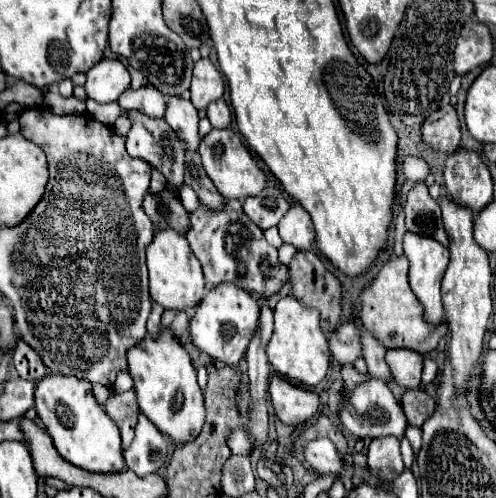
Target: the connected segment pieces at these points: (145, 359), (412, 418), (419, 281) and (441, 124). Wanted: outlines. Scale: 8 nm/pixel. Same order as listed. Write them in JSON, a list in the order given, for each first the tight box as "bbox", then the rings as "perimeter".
[{"bbox":[128,329,204,445],"perimeter":[[[162,329],[158,337],[146,335],[128,349],[128,373],[134,381],[140,411],[176,445],[192,441],[204,425],[204,393],[198,385],[188,351],[172,337],[170,329]]]},{"bbox":[402,389,436,427],"perimeter":[[[420,389],[406,391],[402,395],[402,409],[404,409],[404,415],[410,425],[422,427],[422,423],[434,413],[434,407],[436,407],[434,397],[430,399],[430,395]]]},{"bbox":[404,233,448,327],"perimeter":[[[406,233],[406,237],[404,237],[404,255],[410,261],[410,273],[408,273],[410,287],[416,295],[416,299],[424,307],[424,321],[430,327],[438,327],[442,323],[442,317],[444,317],[442,301],[440,301],[440,283],[442,283],[442,277],[444,277],[444,269],[448,265],[448,249],[444,245],[440,245],[438,241],[430,239],[430,237],[420,237],[420,235]]]},{"bbox":[422,105,460,153],"perimeter":[[[446,105],[446,109],[432,119],[426,119],[422,125],[422,141],[440,151],[440,153],[454,153],[460,147],[460,121],[456,117],[454,107]]]}]

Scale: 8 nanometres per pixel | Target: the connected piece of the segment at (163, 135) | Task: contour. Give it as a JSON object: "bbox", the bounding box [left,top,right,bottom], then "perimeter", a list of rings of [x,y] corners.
{"bbox":[126,111,184,187],"perimeter":[[[126,111],[126,115],[132,121],[132,129],[126,137],[128,153],[154,165],[166,177],[168,187],[180,187],[184,183],[184,143],[176,137],[176,133],[172,133],[172,127],[166,125],[164,119],[154,119],[140,111],[134,113]]]}

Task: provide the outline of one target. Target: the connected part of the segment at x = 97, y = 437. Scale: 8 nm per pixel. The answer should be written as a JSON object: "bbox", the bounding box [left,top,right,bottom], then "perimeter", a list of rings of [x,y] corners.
{"bbox":[34,373,124,473],"perimeter":[[[50,373],[36,383],[34,409],[42,419],[46,431],[54,439],[56,451],[72,465],[94,471],[94,473],[114,473],[124,469],[124,457],[120,447],[120,431],[116,423],[108,417],[104,407],[96,401],[92,393],[92,383],[78,379],[74,375]]]}

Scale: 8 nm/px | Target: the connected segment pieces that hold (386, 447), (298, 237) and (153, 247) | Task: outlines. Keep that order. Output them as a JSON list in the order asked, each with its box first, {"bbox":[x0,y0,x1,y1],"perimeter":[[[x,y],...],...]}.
[{"bbox":[368,437,404,481],"perimeter":[[[396,437],[372,439],[368,449],[368,467],[376,477],[384,481],[396,479],[396,475],[404,469],[400,457],[400,441]]]},{"bbox":[278,205,316,251],"perimeter":[[[292,205],[290,207],[290,211],[278,223],[278,229],[280,229],[282,241],[294,245],[298,251],[310,249],[314,239],[316,239],[310,215],[300,205]]]},{"bbox":[146,229,204,309],"perimeter":[[[162,229],[154,233],[154,239],[146,247],[146,267],[150,275],[150,295],[164,309],[188,309],[204,297],[202,265],[192,253],[184,235],[174,229]]]}]

